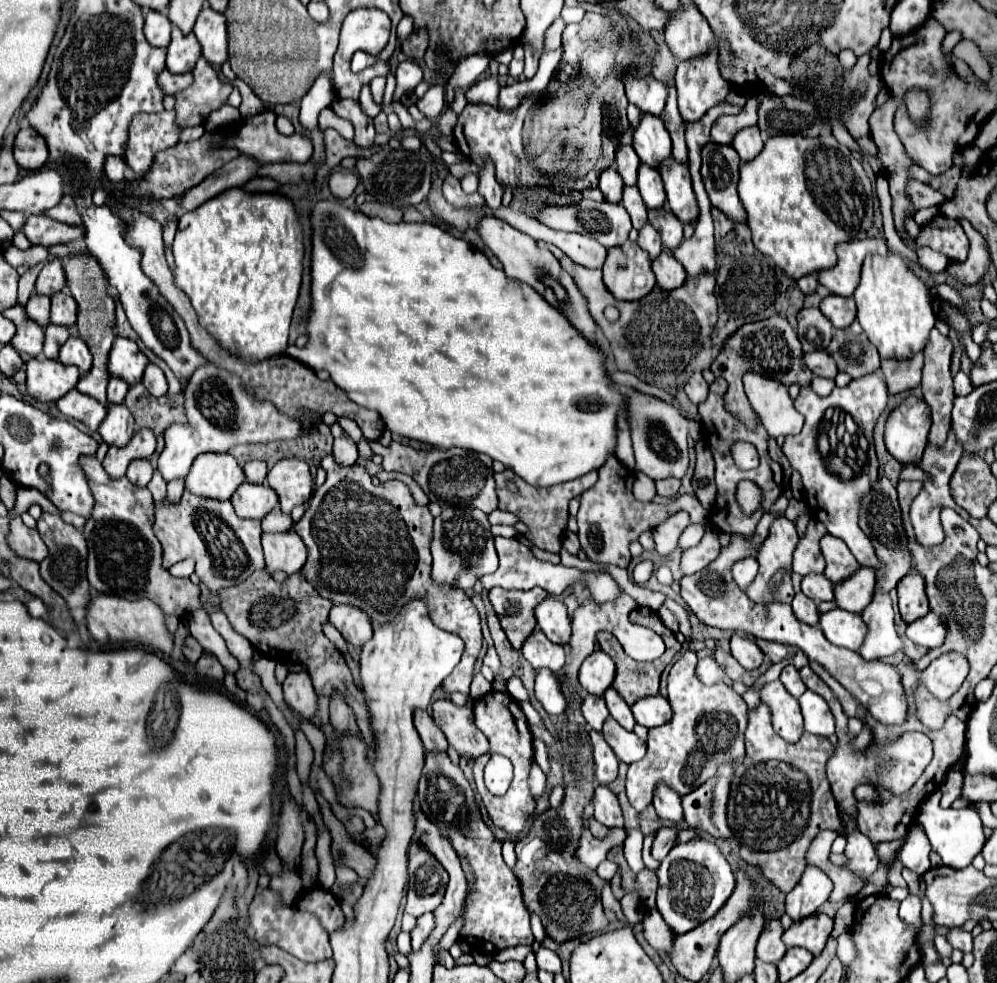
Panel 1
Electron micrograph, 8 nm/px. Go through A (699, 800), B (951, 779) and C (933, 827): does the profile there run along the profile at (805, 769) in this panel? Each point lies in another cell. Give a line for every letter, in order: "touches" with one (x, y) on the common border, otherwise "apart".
A: touches (729, 800)
B: apart
C: apart

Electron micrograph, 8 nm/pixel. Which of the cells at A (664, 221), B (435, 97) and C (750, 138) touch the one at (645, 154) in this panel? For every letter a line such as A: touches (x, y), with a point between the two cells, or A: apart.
A: apart
B: apart
C: apart

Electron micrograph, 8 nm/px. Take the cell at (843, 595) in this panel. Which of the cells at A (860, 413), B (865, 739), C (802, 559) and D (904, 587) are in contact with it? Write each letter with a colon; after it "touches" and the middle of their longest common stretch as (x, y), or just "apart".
A: touches (874, 571)
B: apart
C: apart
D: apart

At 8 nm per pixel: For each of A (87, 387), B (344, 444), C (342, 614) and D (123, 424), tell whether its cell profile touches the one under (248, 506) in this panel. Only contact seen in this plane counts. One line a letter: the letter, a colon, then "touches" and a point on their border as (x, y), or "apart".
A: apart
B: apart
C: apart
D: apart

